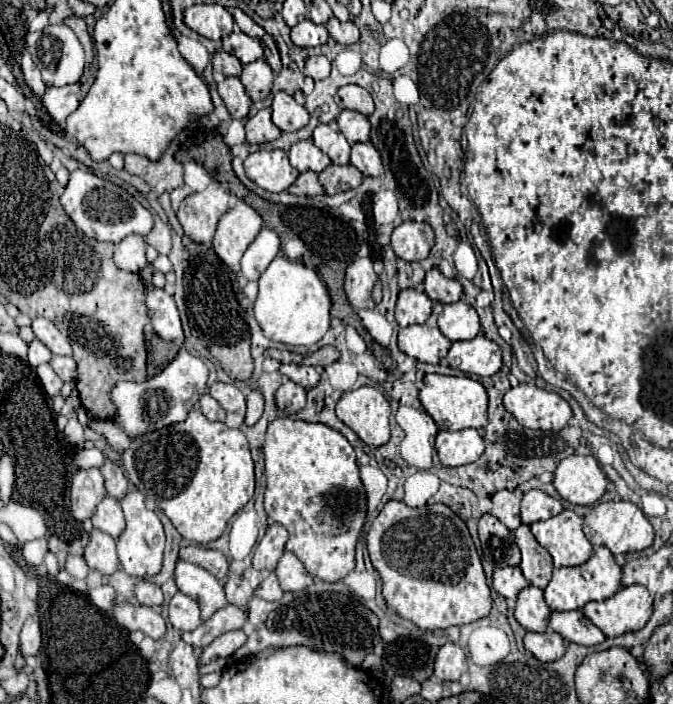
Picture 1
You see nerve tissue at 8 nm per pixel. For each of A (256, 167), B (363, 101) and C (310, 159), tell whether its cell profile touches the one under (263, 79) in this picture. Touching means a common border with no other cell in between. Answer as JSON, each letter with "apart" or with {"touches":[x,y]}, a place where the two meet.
{"A":"apart","B":"apart","C":"apart"}

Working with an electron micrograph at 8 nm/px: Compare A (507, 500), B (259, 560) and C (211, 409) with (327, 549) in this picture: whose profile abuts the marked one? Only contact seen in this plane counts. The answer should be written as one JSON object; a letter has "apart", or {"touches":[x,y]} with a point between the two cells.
{"A":"apart","B":{"touches":[286,531]},"C":"apart"}

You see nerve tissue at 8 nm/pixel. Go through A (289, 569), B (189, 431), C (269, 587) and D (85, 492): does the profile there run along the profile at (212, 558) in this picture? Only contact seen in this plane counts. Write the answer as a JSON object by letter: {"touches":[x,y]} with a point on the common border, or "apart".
{"A":"apart","B":{"touches":[197,544]},"C":"apart","D":"apart"}

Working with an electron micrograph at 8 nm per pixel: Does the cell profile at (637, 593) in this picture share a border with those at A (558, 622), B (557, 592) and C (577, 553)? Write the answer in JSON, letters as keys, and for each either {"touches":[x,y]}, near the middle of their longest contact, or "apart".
{"A":{"touches":[593,623]},"B":{"touches":[602,599]},"C":"apart"}

